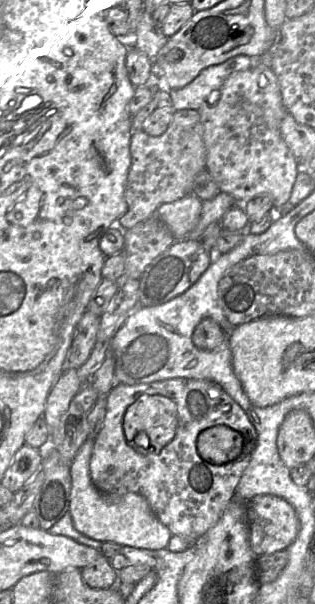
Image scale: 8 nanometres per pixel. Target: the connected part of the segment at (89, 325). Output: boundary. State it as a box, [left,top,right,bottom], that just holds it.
[67,310,100,369]

